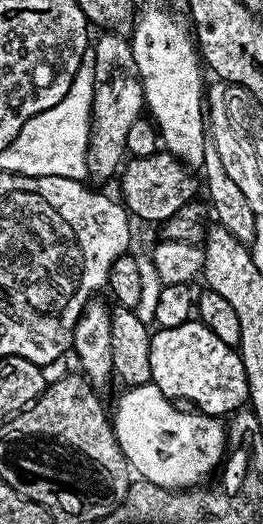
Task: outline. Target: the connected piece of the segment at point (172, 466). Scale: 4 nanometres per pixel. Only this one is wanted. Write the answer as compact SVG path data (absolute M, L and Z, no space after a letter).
M153 382L131 387L122 392L117 399L117 408L112 408L111 411L115 437L119 441L119 449L123 449L127 457L130 468L136 474L138 471L141 474L138 476L144 482L180 491L204 484L220 468L227 454L227 427L218 416L202 415L193 409L180 411L177 408L180 406L174 400L168 399Z

